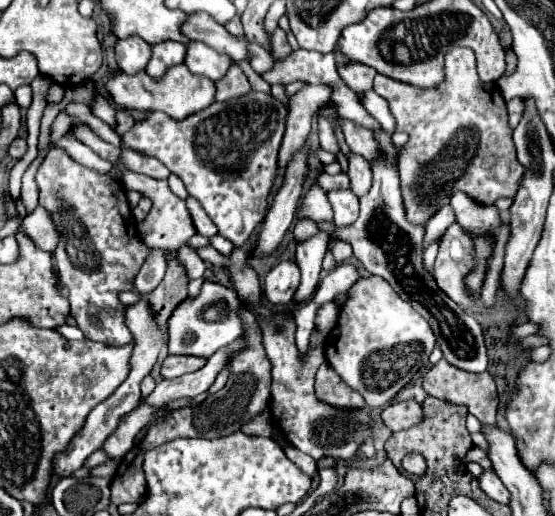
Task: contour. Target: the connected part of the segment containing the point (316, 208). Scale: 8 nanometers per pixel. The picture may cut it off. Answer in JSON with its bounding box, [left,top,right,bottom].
[296,176,334,224]

